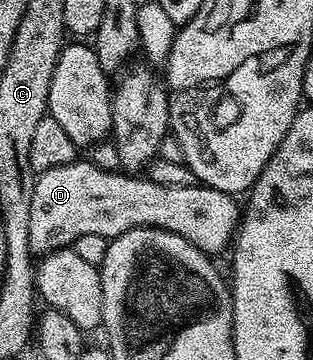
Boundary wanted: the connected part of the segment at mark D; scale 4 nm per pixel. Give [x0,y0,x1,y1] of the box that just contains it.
[30,161,242,257]

